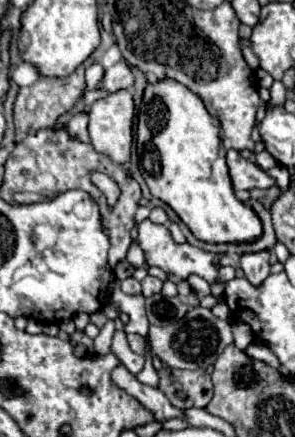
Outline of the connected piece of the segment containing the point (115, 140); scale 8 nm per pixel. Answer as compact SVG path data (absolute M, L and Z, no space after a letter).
M119 90L115 94L109 94L103 100L93 102L89 110L89 136L93 148L105 154L107 158L115 160L117 164L129 162L131 144L133 144L133 116L135 116L135 102L129 90Z

